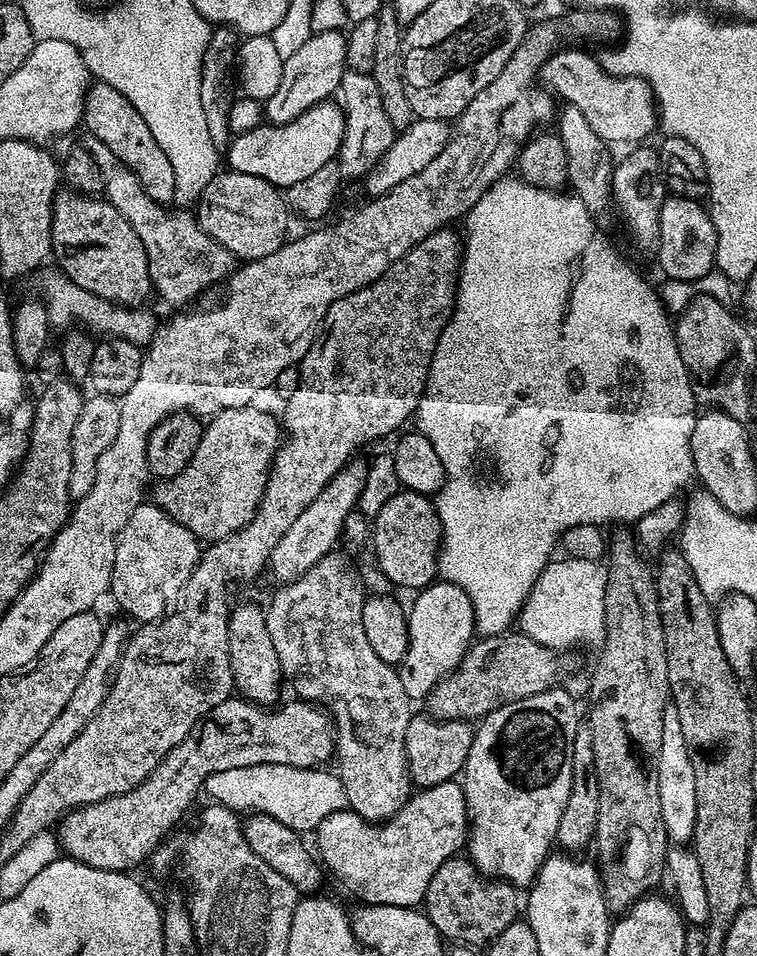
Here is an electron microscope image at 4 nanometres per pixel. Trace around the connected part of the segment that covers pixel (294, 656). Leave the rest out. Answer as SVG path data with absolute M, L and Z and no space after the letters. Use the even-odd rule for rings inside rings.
M336 550L329 552L314 566L310 566L310 570L306 570L306 574L302 574L302 578L277 587L275 589L277 592L273 594L272 601L266 604L264 617L266 618L266 626L270 626L270 638L274 642L274 651L278 653L278 662L283 679L287 683L288 680L292 683L292 688L296 691L293 693L299 699L307 700L308 703L323 708L334 721L334 756L337 761L340 759L338 775L346 790L347 807L351 811L357 812L364 820L383 822L399 811L400 807L408 801L408 797L413 795L414 792L412 778L408 775L408 759L406 758L406 746L404 745L406 726L412 721L414 709L412 709L413 705L408 699L406 690L402 690L399 671L393 665L382 662L382 658L378 658L378 654L374 654L370 641L366 638L366 629L362 626L362 606L366 599L366 591L364 592L363 586L360 585L359 574L348 565L347 558L339 556L338 553L339 551Z

